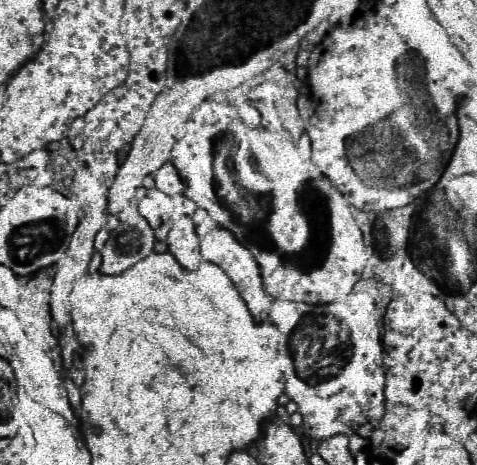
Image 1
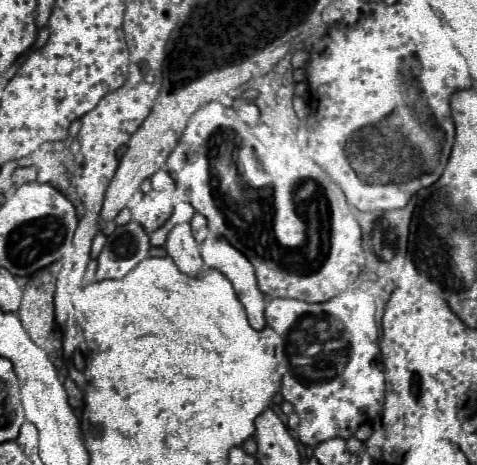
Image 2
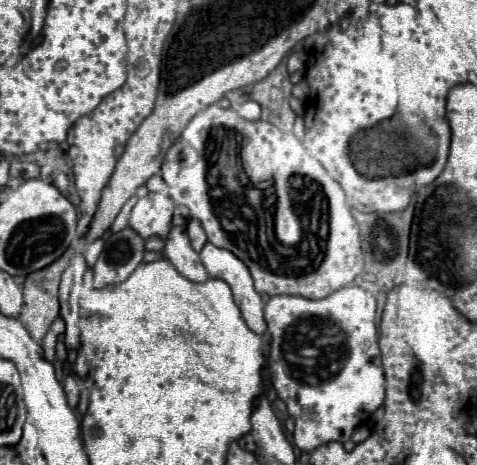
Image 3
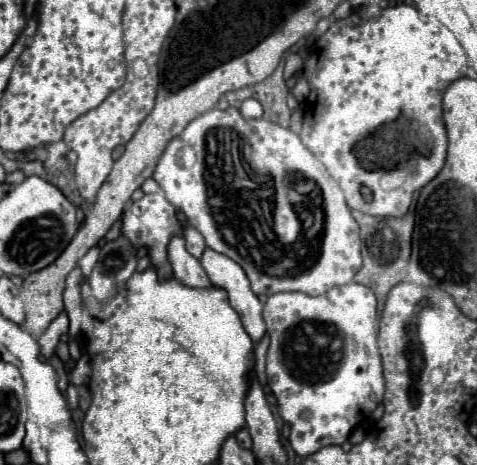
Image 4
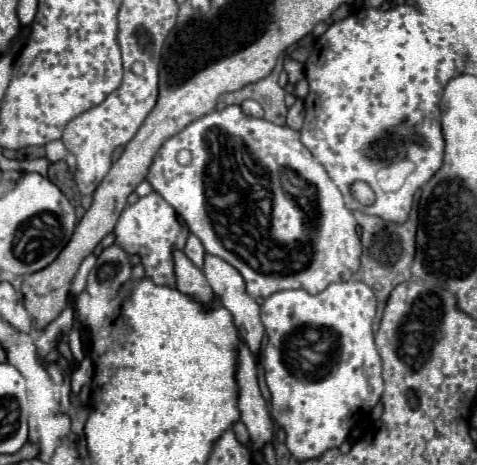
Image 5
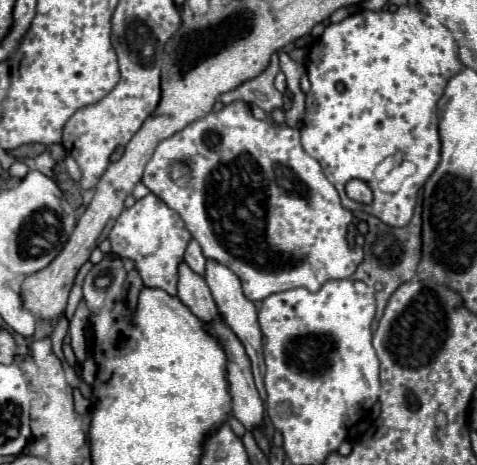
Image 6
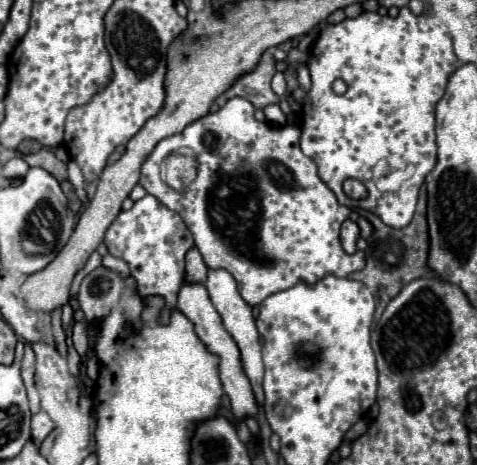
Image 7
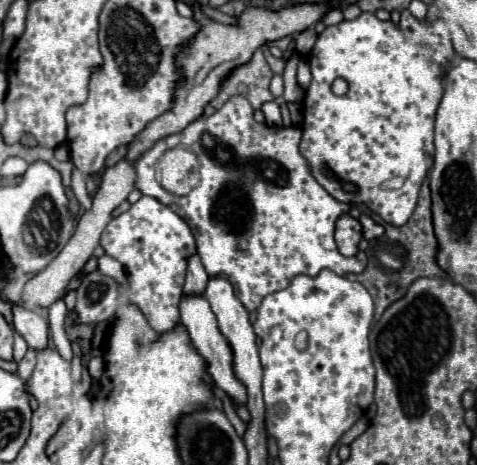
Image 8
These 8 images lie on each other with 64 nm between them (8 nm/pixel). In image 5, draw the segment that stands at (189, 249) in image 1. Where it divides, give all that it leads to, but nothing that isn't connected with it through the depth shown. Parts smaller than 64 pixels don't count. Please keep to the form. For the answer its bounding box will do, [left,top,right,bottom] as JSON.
[174,250,214,302]

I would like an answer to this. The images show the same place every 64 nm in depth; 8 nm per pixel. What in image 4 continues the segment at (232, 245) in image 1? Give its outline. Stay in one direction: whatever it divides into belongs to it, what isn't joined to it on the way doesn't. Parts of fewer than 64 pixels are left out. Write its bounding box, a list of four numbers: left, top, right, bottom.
[200,248,266,342]

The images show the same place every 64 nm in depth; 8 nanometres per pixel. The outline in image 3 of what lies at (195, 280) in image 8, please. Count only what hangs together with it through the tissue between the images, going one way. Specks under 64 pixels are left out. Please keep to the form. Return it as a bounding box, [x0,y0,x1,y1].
[188,220,206,252]

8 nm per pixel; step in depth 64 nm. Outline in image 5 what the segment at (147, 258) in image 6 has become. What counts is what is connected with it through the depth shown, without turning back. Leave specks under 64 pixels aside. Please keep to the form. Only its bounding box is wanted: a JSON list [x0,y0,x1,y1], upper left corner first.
[114,192,188,286]

